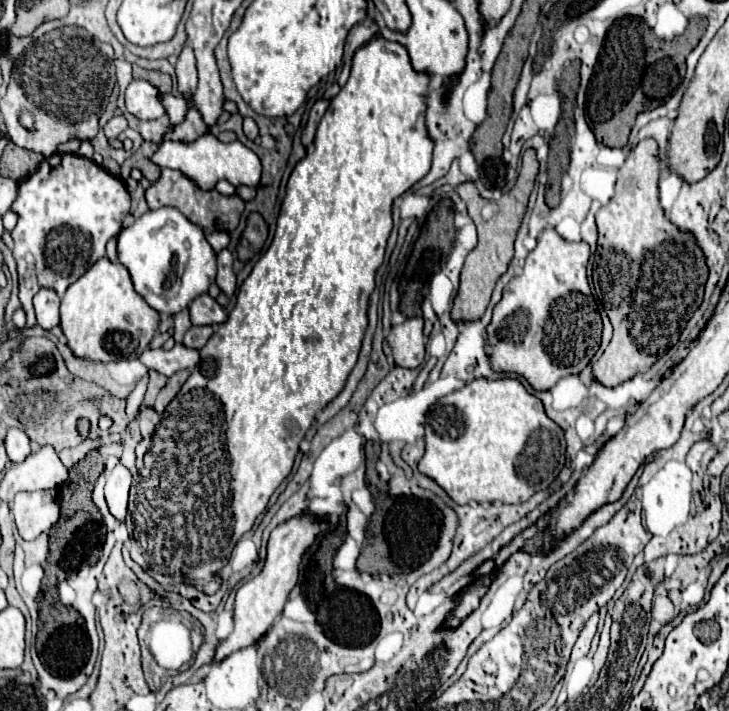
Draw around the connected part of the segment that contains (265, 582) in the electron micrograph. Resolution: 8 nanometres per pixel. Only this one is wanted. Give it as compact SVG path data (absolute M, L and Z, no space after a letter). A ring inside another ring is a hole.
M296 516L272 530L270 540L268 540L268 556L266 556L266 564L264 564L262 572L256 578L244 582L236 592L234 628L232 628L230 636L226 640L222 640L220 646L216 648L216 654L214 654L216 662L254 644L260 636L264 636L272 628L274 620L282 614L282 608L284 608L284 602L286 602L290 590L298 582L298 566L300 566L302 554L316 540L316 534L320 534L326 528L328 528L328 524L322 518Z

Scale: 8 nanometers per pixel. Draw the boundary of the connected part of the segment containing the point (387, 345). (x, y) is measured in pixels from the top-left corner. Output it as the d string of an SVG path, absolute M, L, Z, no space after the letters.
M408 318L404 324L394 326L384 340L384 352L402 368L418 368L424 362L424 334L422 318Z

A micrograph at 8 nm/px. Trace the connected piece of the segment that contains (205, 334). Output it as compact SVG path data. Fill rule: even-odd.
M192 326L184 336L184 346L200 350L204 346L204 342L208 342L212 332L214 332L212 326Z

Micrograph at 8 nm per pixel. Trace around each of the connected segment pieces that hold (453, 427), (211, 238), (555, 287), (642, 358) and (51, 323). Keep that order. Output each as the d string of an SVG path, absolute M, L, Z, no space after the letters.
M478 378L448 396L442 396L426 414L426 450L418 462L418 470L432 478L456 504L474 502L506 502L520 504L536 492L548 488L564 466L564 432L544 414L542 402L532 396L518 380L486 380Z
M212 232L212 234L208 234L206 238L208 238L208 242L210 242L210 246L214 248L216 254L218 254L220 250L224 250L224 248L228 246L228 242L230 242L230 236L224 234L224 232Z
M552 228L540 234L536 248L524 262L524 272L506 284L502 300L494 306L492 320L486 326L486 342L492 348L488 358L494 372L512 372L526 378L534 390L550 390L560 378L580 374L580 370L586 368L600 346L602 334L600 314L590 306L592 292L586 276L588 258L590 248L586 242L568 242Z
M646 138L630 150L618 172L612 200L596 212L598 250L594 272L600 276L602 306L614 326L614 334L600 360L592 366L592 376L608 388L650 370L678 342L680 332L704 296L708 278L704 254L700 254L690 234L680 234L664 218L658 202L658 176L658 148L652 138Z
M40 288L38 294L34 296L36 322L38 322L44 330L52 330L54 326L60 324L58 306L60 306L60 298L58 298L58 294L56 294L54 290L50 290L50 288Z

